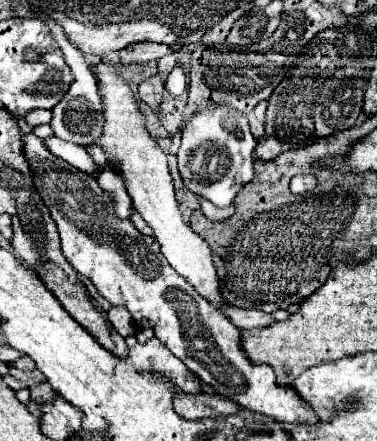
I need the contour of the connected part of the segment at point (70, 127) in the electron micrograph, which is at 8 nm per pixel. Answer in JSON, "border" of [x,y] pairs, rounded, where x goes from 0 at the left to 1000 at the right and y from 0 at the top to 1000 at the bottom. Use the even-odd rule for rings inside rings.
{"border":[[[106,39],[106,43],[127,57],[138,84],[143,84],[143,93],[149,93],[149,102],[154,102],[159,116],[170,120],[170,134],[175,134],[175,143],[186,147],[191,170],[196,170],[196,188],[186,193],[180,211],[175,211],[175,215],[164,220],[164,229],[138,247],[138,274],[133,274],[133,283],[138,283],[138,293],[143,293],[143,306],[149,306],[149,311],[175,315],[175,320],[196,320],[196,324],[228,333],[228,329],[260,320],[260,311],[265,311],[265,302],[271,302],[271,256],[265,256],[265,234],[271,234],[271,229],[265,229],[265,220],[260,220],[260,197],[255,197],[249,170],[244,170],[239,147],[228,143],[223,125],[218,125],[186,93],[175,93],[164,61],[159,61],[154,52],[143,52],[138,43],[122,43],[122,39]]]}

